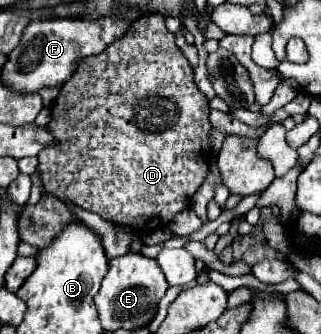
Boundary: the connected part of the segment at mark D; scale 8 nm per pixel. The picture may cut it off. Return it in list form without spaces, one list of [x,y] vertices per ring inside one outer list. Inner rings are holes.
[[[143,16],[135,20],[135,24],[129,26],[129,30],[123,34],[123,38],[109,44],[101,54],[87,56],[79,64],[79,72],[59,90],[59,96],[55,98],[55,104],[51,106],[51,122],[49,128],[55,132],[55,138],[59,140],[59,148],[47,148],[39,154],[39,176],[43,182],[43,194],[57,196],[63,202],[71,202],[83,210],[99,214],[103,220],[121,224],[121,226],[133,226],[135,232],[149,232],[159,226],[169,224],[175,214],[187,210],[191,206],[191,198],[197,192],[197,188],[203,184],[203,180],[209,174],[209,158],[211,158],[211,146],[209,146],[209,104],[205,102],[205,96],[199,92],[199,88],[193,82],[193,68],[189,66],[187,58],[175,44],[175,34],[171,34],[165,28],[165,20],[161,16]]]

